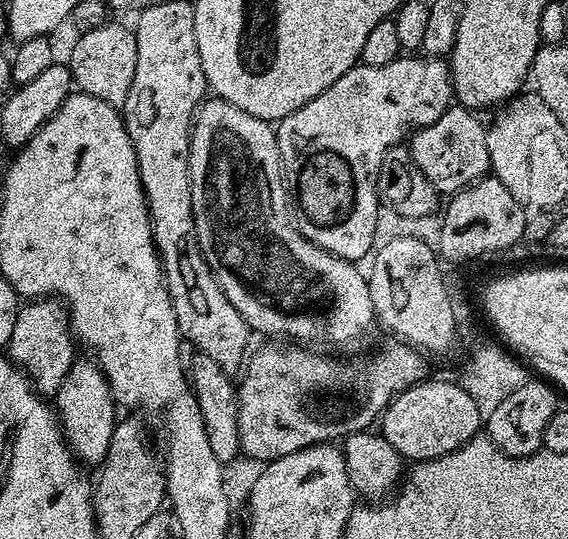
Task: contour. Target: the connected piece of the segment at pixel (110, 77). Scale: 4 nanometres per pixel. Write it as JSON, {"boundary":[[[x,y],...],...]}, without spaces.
{"boundary":[[[107,21],[99,25],[99,29],[91,29],[90,32],[81,34],[68,63],[69,71],[73,74],[74,88],[80,94],[99,97],[99,101],[107,101],[111,106],[120,108],[127,101],[127,93],[131,93],[131,81],[135,81],[136,52],[133,27],[129,25],[124,27],[121,23]]]}

